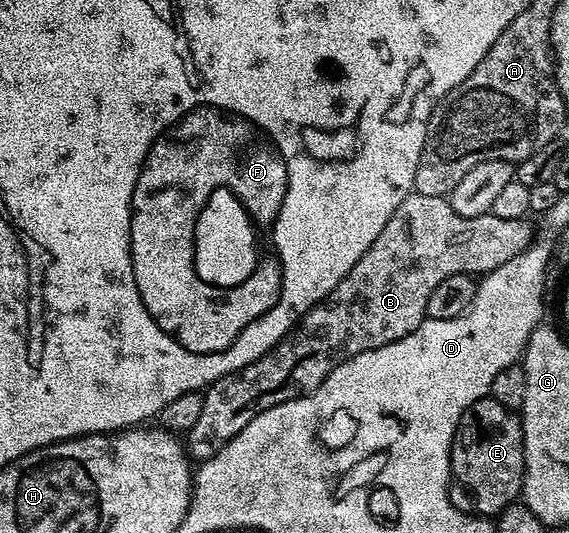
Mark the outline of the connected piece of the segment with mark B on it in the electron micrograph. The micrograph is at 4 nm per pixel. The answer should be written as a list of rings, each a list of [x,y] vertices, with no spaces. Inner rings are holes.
[[[418,193],[407,195],[405,201],[401,201],[401,205],[397,205],[397,213],[393,213],[393,217],[389,217],[389,225],[385,225],[385,229],[381,229],[377,241],[373,241],[373,245],[369,245],[369,249],[363,254],[361,261],[357,261],[357,265],[353,265],[353,269],[349,269],[349,273],[345,273],[345,277],[341,282],[316,307],[309,309],[303,314],[303,318],[299,320],[297,326],[272,351],[265,353],[257,361],[245,365],[241,370],[235,371],[232,375],[221,377],[202,392],[203,404],[201,405],[201,417],[197,417],[197,425],[193,425],[193,429],[186,432],[185,435],[185,447],[189,452],[190,458],[195,461],[206,461],[213,458],[216,451],[224,443],[228,443],[234,435],[241,433],[241,429],[245,429],[245,425],[249,425],[249,421],[253,421],[253,417],[257,417],[257,413],[261,413],[265,409],[273,409],[273,405],[281,405],[285,401],[295,399],[299,395],[310,393],[313,389],[317,389],[321,385],[321,381],[325,381],[325,377],[329,377],[329,373],[333,369],[337,369],[337,365],[341,365],[349,357],[357,357],[357,353],[372,351],[381,345],[389,345],[393,341],[397,341],[401,337],[413,333],[422,325],[424,319],[427,318],[429,297],[438,283],[445,281],[445,277],[453,277],[453,273],[479,277],[486,272],[497,269],[501,265],[505,265],[505,261],[513,261],[513,257],[517,257],[533,242],[533,234],[531,235],[529,224],[530,222],[527,219],[506,219],[505,217],[497,217],[492,214],[485,214],[481,217],[461,217],[461,213],[453,213],[453,205],[450,198],[429,197],[428,195]]]

